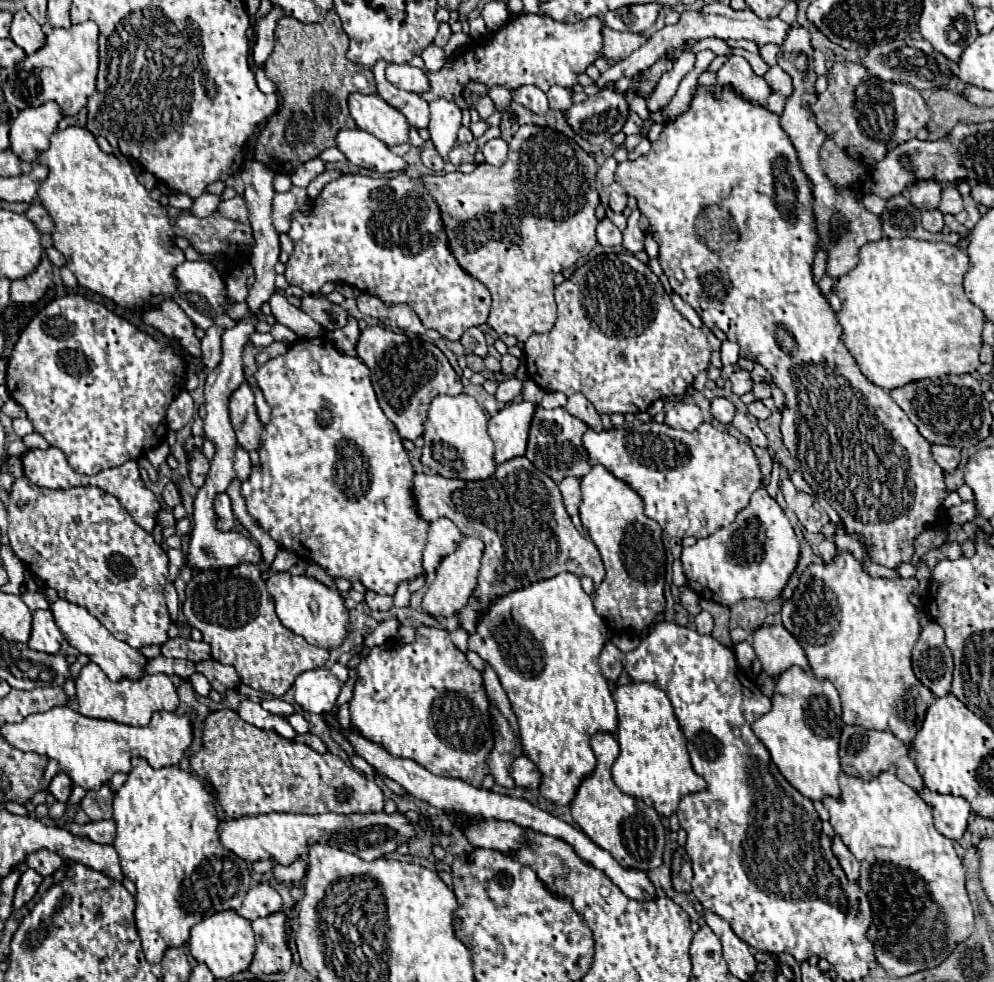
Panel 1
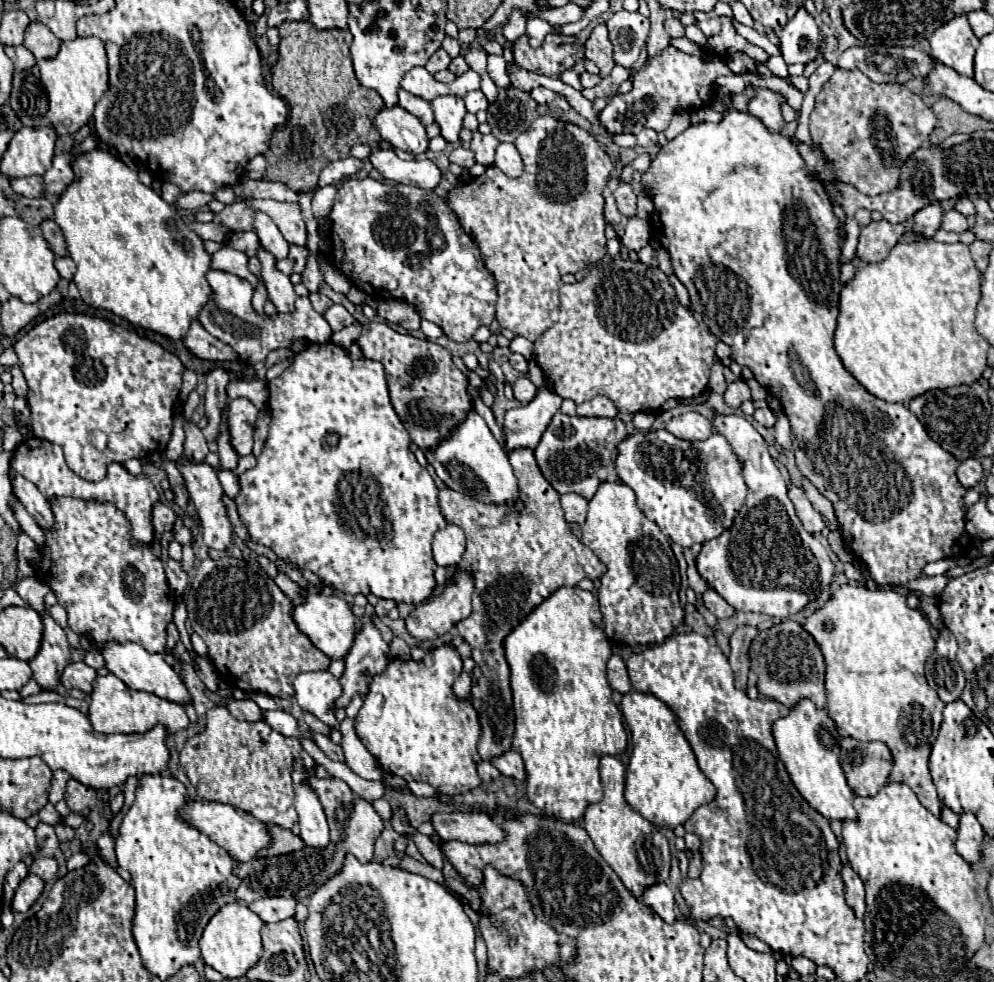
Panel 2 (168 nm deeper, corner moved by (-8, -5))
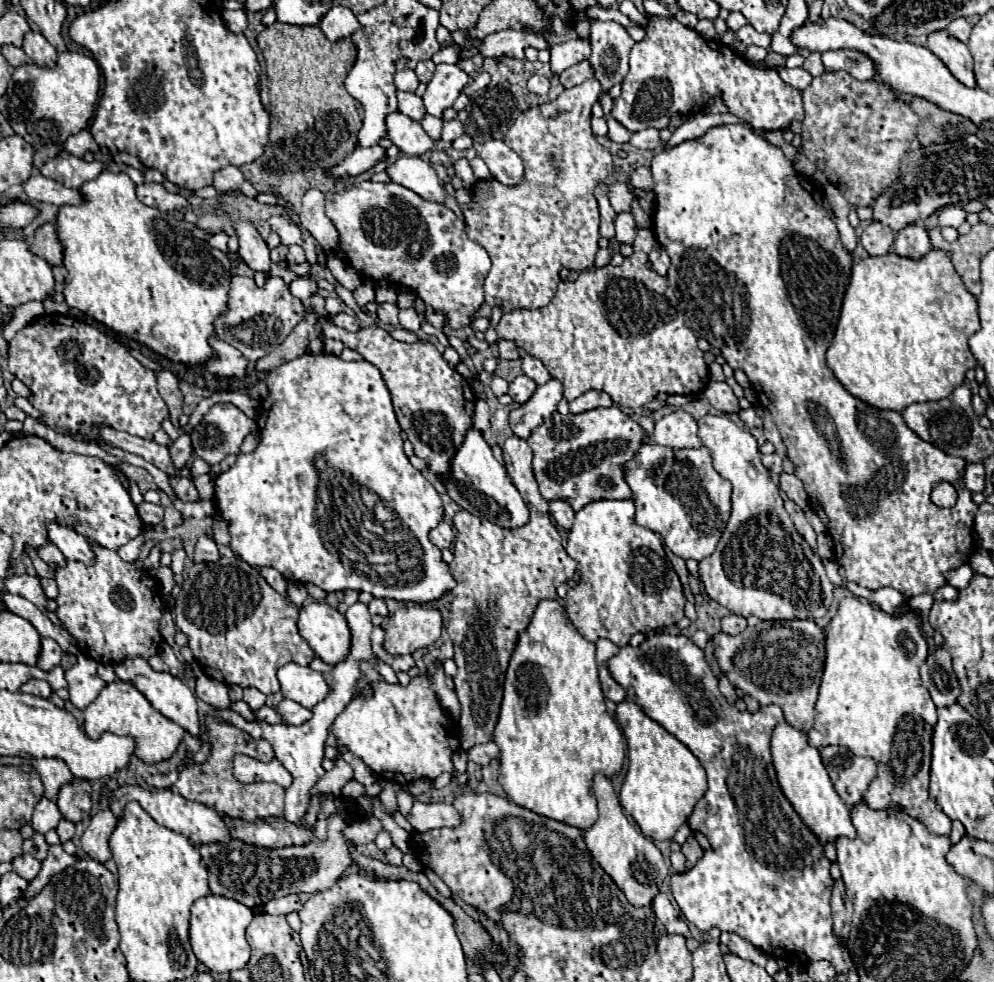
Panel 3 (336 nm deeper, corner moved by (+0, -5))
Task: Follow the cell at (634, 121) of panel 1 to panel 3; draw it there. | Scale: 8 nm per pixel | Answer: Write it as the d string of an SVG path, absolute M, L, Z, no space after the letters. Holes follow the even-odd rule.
M644 129L638 133L632 133L630 145L638 149L658 149L660 147L660 131L658 129Z

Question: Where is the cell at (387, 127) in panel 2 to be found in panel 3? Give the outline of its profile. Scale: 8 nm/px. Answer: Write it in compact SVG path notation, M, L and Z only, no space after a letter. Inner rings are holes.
M398 111L386 117L386 127L388 139L406 155L424 155L434 149L434 141L426 135L422 125Z

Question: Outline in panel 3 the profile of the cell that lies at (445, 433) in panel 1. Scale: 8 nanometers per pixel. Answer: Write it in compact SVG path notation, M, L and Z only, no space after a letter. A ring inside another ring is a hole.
M470 429L466 433L462 447L452 457L452 469L448 473L446 491L462 509L470 511L476 517L488 519L504 529L518 529L528 523L528 507L524 499L512 485L506 469L494 459L492 449L482 439L482 433L478 429Z

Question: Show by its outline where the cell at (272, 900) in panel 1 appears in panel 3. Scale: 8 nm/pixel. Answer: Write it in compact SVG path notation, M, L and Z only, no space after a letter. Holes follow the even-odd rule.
M288 895L288 897L280 897L280 899L272 899L268 901L264 907L260 907L258 911L264 911L264 913L272 913L272 915L286 915L286 913L292 913L292 911L300 911L302 909L302 901L298 895Z

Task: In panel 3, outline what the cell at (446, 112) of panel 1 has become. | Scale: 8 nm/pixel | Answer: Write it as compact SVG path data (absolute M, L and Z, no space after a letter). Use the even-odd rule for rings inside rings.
M436 65L436 73L426 87L424 105L434 117L442 117L442 111L452 107L456 97L468 83L468 75L458 65Z

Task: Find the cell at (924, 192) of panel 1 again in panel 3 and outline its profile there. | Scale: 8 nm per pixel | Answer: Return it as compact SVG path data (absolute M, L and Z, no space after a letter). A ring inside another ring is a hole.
M912 223L906 229L896 233L894 253L900 255L900 257L920 259L930 249L932 249L932 245L930 245L930 239L928 239L928 231L926 231L926 227L922 223Z

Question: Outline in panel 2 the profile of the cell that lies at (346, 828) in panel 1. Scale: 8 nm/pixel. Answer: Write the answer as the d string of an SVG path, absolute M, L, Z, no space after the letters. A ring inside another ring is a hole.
M190 801L180 813L196 829L200 829L204 835L208 835L218 845L222 845L236 861L250 861L256 857L260 849L268 849L268 845L272 845L270 827L242 809L224 803L212 803L212 801Z

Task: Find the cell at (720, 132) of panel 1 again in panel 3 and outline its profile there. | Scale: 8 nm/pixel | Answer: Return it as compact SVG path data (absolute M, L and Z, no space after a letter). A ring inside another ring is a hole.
M724 125L724 127L714 127L706 135L698 139L684 141L672 149L664 149L662 153L654 155L652 159L652 175L654 175L654 193L656 193L656 215L654 215L654 233L660 241L660 245L666 249L670 257L670 269L668 269L668 283L672 285L674 291L680 295L678 309L686 315L686 325L698 333L698 337L704 337L712 347L718 347L726 359L726 363L732 369L742 369L748 379L754 385L754 391L760 399L760 403L772 413L772 419L782 435L782 441L788 449L788 459L794 463L794 473L796 477L804 483L804 489L808 493L810 507L814 513L822 519L826 525L826 533L834 541L834 557L840 567L840 575L846 581L854 581L862 587L868 589L880 589L880 587L894 587L906 597L914 597L920 593L934 593L936 589L944 587L948 581L944 573L964 565L970 561L976 541L974 541L974 513L978 505L972 501L970 489L966 489L962 473L966 461L962 457L948 455L940 451L938 447L922 441L914 431L908 429L904 423L902 415L896 411L880 411L874 407L868 407L854 395L850 395L842 383L834 377L834 373L826 365L826 349L832 343L838 319L840 319L840 307L844 293L848 289L848 281L852 275L852 253L844 249L840 241L840 251L838 251L838 229L834 221L830 219L828 211L822 207L822 195L814 195L812 191L806 189L806 181L794 171L792 163L786 159L780 147L774 147L760 135L756 135L750 127L746 125ZM938 479L950 481L956 491L958 491L958 501L956 507L950 509L938 509L930 501L930 491L938 483Z

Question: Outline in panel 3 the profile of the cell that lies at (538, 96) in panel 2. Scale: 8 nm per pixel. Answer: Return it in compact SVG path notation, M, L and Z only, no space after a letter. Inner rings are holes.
M532 75L528 79L528 91L536 95L546 95L548 93L548 79L542 75Z

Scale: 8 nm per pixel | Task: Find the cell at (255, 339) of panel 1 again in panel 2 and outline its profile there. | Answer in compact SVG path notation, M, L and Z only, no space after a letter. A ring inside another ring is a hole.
M210 269L206 273L208 285L212 287L212 297L210 301L202 307L198 321L202 327L216 339L224 341L226 345L232 345L236 349L238 357L246 361L248 365L254 365L258 361L264 361L266 355L274 349L288 347L292 339L308 339L312 343L326 343L330 341L332 329L326 323L326 319L314 311L312 303L308 297L298 297L296 299L296 311L294 315L282 315L278 313L276 317L266 317L266 315L256 315L252 309L252 285L246 279L240 279L232 273L226 271L214 271Z

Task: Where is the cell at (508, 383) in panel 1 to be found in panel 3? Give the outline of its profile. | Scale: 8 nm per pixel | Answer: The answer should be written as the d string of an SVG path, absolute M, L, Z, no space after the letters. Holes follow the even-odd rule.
M518 375L512 383L510 383L510 395L512 395L512 399L516 401L516 403L526 403L530 397L532 397L532 393L534 393L534 389L536 389L536 383L530 379L530 377L526 377L526 375Z

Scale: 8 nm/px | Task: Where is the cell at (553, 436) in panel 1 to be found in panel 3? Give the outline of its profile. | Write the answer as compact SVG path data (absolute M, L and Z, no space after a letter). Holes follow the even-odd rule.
M614 405L578 415L552 413L550 421L536 427L526 439L534 453L532 467L540 495L546 501L562 499L574 511L600 499L634 499L624 481L624 465L636 457L636 449L644 443L644 435L644 427Z

